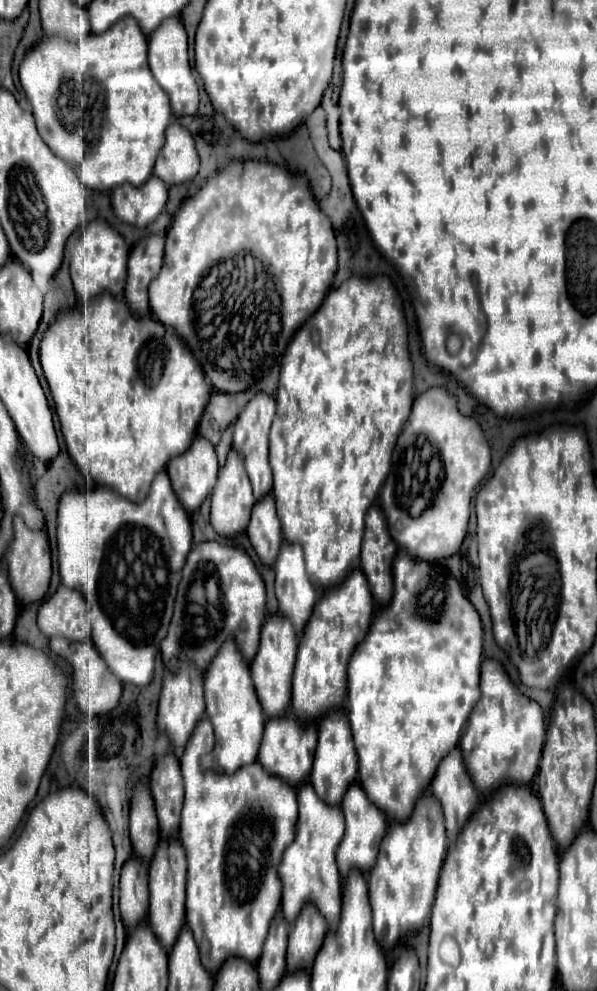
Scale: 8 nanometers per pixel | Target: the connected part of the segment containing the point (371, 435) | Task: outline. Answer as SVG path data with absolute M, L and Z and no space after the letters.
M359 276L349 278L345 284L341 284L341 288L329 292L329 296L323 300L319 310L297 330L297 334L293 336L281 360L281 380L279 380L279 390L275 394L277 414L275 414L271 436L269 436L269 462L273 468L273 498L277 504L277 516L281 520L283 538L303 548L305 562L307 562L307 574L313 584L319 584L323 588L339 586L353 572L353 568L359 566L357 562L359 562L361 538L363 538L363 528L365 528L365 514L377 502L381 484L391 466L393 444L397 442L397 436L405 420L409 418L409 408L413 406L413 396L411 396L413 366L411 366L409 350L407 350L407 326L405 326L401 300L395 296L397 294L387 276L379 276L375 280L365 280Z

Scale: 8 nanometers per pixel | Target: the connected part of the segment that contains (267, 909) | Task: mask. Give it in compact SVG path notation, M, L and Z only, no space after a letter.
M201 720L201 724L197 724L197 732L193 732L193 740L189 740L179 758L185 782L179 838L185 848L188 864L186 924L197 940L201 964L205 964L207 972L217 974L223 962L231 956L245 958L253 964L261 956L263 940L277 912L277 904L281 902L281 880L277 880L277 868L273 868L273 864L281 860L281 852L285 852L289 842L293 842L297 824L297 792L289 788L289 784L281 784L281 780L269 780L269 776L261 772L259 762L251 764L249 768L241 768L237 776L225 776L203 768L201 756L211 750L213 726L209 720Z

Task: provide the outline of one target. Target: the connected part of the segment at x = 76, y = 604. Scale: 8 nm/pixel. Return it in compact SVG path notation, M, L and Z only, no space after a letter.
M59 586L55 596L39 606L37 624L47 638L61 636L71 642L89 640L89 624L85 620L85 600L79 592Z

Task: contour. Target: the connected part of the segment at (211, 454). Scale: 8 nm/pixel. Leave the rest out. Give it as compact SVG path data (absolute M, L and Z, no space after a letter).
M197 436L189 446L189 452L173 458L167 464L167 476L181 506L193 514L201 508L203 500L211 494L217 482L217 454L209 440Z

